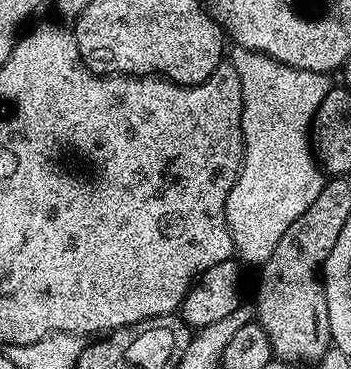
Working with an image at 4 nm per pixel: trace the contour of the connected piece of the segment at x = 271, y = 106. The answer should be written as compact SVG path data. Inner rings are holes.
M236 47L233 52L230 61L234 69L238 69L238 77L242 81L244 162L235 185L226 197L224 216L232 235L235 254L245 264L263 265L270 253L274 253L278 241L282 241L282 233L286 233L286 229L290 229L290 225L294 225L294 221L298 221L298 217L302 217L302 213L306 213L306 209L314 205L318 193L322 193L324 188L326 175L314 154L310 128L326 93L332 90L334 83L333 80L328 80L331 78L325 73L294 69L282 61L274 61L269 55L248 51L244 47Z

